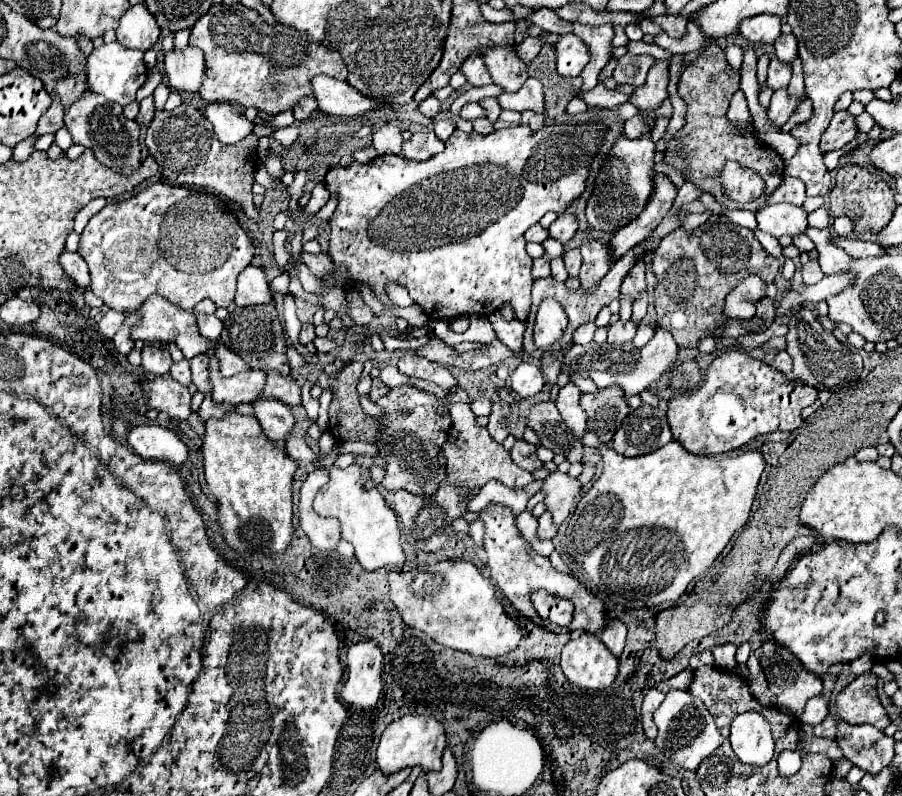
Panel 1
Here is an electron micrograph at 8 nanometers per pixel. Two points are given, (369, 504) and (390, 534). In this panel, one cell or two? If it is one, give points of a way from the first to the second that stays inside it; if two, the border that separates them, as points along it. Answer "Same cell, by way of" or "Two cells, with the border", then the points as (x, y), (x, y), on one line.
Same cell, by way of (387, 517)

